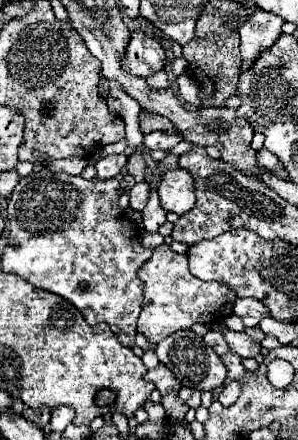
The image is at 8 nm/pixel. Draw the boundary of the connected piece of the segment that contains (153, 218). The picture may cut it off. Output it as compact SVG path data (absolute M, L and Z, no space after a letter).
M151 190L151 198L149 198L149 202L147 202L147 206L145 206L145 210L143 210L141 214L143 214L145 232L149 232L149 234L155 234L155 232L159 230L159 226L167 220L167 218L165 218L167 212L161 208L159 198L157 198L157 192Z

